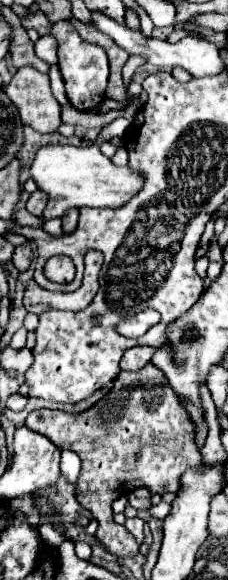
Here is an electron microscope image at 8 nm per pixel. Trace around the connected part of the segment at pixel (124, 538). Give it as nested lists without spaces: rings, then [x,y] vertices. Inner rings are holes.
[[[148,363],[140,371],[122,371],[110,393],[92,409],[80,415],[50,409],[32,411],[26,419],[26,427],[48,435],[56,447],[78,453],[82,469],[76,481],[76,499],[98,519],[96,539],[116,557],[134,557],[138,543],[126,527],[112,521],[112,501],[120,495],[128,495],[136,487],[148,487],[152,493],[160,495],[178,493],[180,473],[184,469],[200,469],[202,463],[194,443],[192,421],[170,389],[168,379],[154,363]],[[150,389],[162,389],[158,391],[158,399],[154,399],[156,393]]]

